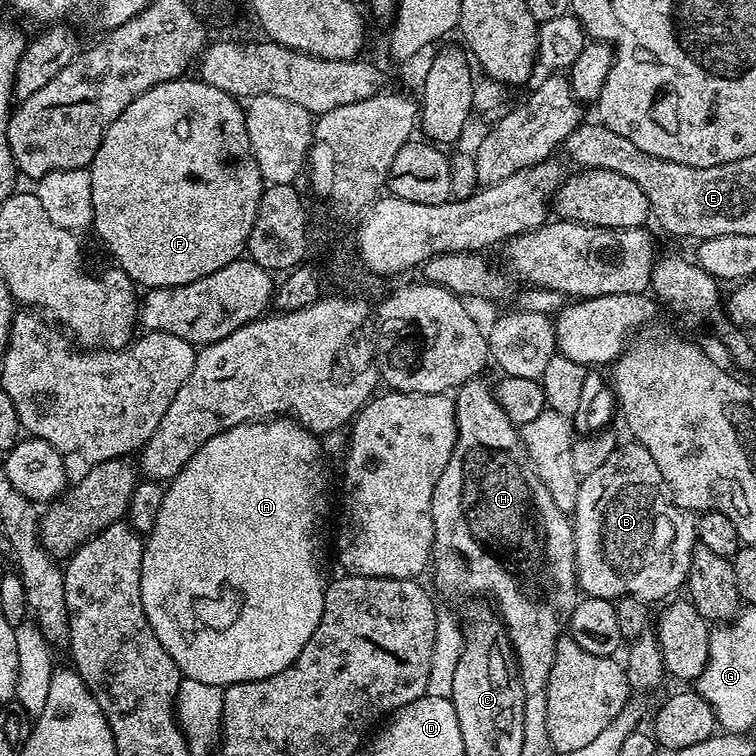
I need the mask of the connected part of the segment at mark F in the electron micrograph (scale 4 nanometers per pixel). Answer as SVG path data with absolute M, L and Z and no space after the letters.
M199 78L188 79L162 82L146 90L146 94L134 98L134 102L130 102L130 106L126 106L126 110L122 110L122 114L118 114L118 118L106 130L102 138L102 146L98 146L98 154L94 154L90 165L94 206L92 228L100 235L101 242L108 247L109 254L116 259L113 260L115 267L122 269L132 279L133 284L144 290L189 284L198 278L206 278L206 274L214 274L214 270L222 270L222 266L230 262L241 259L245 255L250 230L254 226L260 196L266 187L255 164L254 154L250 150L241 101L230 94L219 92L214 86L205 84Z

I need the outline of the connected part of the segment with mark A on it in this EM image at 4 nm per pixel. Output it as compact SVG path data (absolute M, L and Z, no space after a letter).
M273 418L271 420L252 420L249 424L239 424L224 432L214 434L182 466L174 479L167 481L162 506L158 509L158 518L152 531L144 540L142 558L142 610L150 622L150 630L162 642L162 650L174 658L181 677L194 682L206 682L206 686L218 686L225 689L229 684L254 682L270 678L302 654L302 646L310 642L310 634L318 626L324 609L324 523L328 520L328 476L324 473L324 456L320 453L321 437L309 432L291 418Z

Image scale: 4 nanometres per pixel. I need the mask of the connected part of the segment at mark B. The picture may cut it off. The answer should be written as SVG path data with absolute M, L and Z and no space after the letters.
M635 442L627 443L621 443L616 447L614 454L610 454L610 458L606 462L602 462L602 466L598 466L598 470L594 470L594 474L585 476L580 481L580 497L576 503L575 513L571 517L572 537L576 543L576 583L584 596L597 596L613 602L619 600L621 596L633 596L645 602L653 602L652 600L664 602L675 597L679 593L676 591L679 588L681 591L687 585L688 575L690 574L690 558L698 546L696 516L691 511L681 508L675 498L672 497L672 491L666 482L666 478L662 478L662 470L658 470L654 458L650 458L650 450L646 450Z

